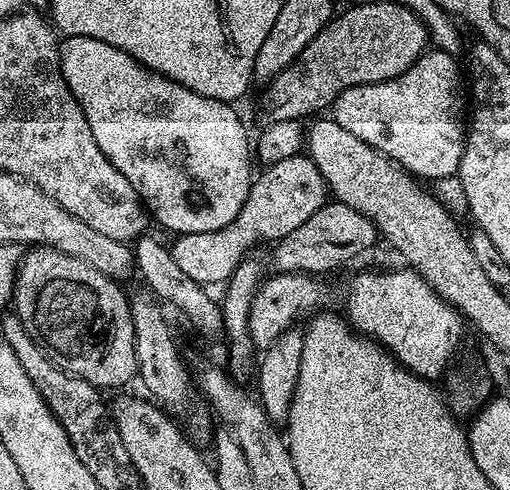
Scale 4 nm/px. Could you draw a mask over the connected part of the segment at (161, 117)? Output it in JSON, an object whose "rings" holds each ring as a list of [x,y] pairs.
{"rings":[[[66,35],[60,40],[59,50],[61,52],[61,72],[79,105],[83,109],[83,117],[87,117],[87,125],[91,125],[91,137],[95,137],[95,145],[103,149],[107,161],[131,181],[135,193],[140,197],[142,203],[150,212],[153,211],[229,211],[236,213],[243,209],[243,201],[247,201],[247,193],[251,182],[249,175],[249,159],[251,163],[251,135],[245,132],[243,124],[237,120],[237,115],[232,110],[230,104],[203,97],[187,89],[180,87],[178,83],[172,83],[165,76],[158,74],[157,71],[151,71],[144,67],[138,59],[131,57],[123,49],[115,49],[107,45],[107,41],[99,41],[93,37],[83,37],[82,35]]]}

